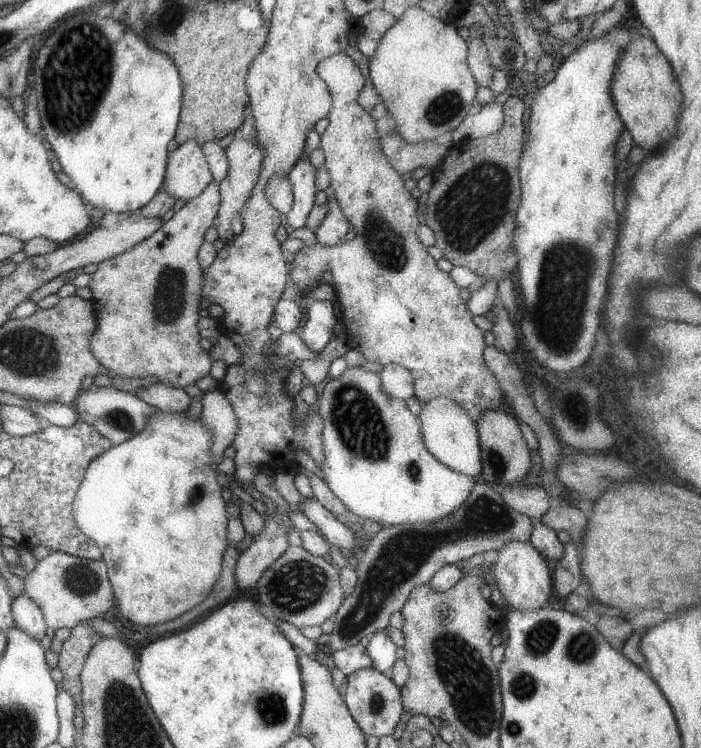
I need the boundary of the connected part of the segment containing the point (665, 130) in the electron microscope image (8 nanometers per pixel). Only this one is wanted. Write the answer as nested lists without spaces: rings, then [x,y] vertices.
[[[634,33],[629,44],[621,49],[611,76],[609,92],[625,130],[631,134],[637,146],[651,150],[671,138],[671,130],[675,130],[675,118],[679,112],[679,88],[671,76],[667,60],[663,54],[659,54],[649,38]]]

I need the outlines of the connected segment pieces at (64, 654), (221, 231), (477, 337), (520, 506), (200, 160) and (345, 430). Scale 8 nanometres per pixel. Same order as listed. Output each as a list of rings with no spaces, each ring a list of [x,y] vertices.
[[[84,622],[77,623],[70,628],[69,637],[62,642],[58,652],[56,666],[61,672],[59,689],[67,692],[74,700],[73,726],[79,732],[83,726],[82,706],[80,702],[80,672],[87,652],[101,636]]]
[[[237,135],[225,150],[225,158],[227,158],[227,174],[223,180],[218,182],[219,184],[219,194],[220,203],[219,210],[212,220],[212,225],[215,230],[217,230],[218,237],[225,243],[231,242],[234,237],[233,232],[231,232],[231,220],[233,216],[239,215],[239,210],[243,206],[243,202],[247,202],[247,198],[251,196],[251,188],[255,186],[255,180],[259,176],[259,169],[263,160],[263,152],[261,148],[255,144],[253,137],[247,136],[247,138],[242,138]]]
[[[339,53],[339,54],[331,55],[323,59],[322,61],[319,61],[318,65],[316,66],[316,73],[319,75],[319,78],[321,78],[321,80],[323,80],[323,82],[327,85],[327,88],[328,88],[328,91],[332,100],[330,111],[327,113],[327,116],[326,116],[326,118],[328,119],[328,123],[325,130],[323,130],[323,133],[320,135],[320,141],[319,141],[319,147],[323,151],[323,154],[324,154],[324,167],[325,167],[325,170],[329,174],[328,193],[330,196],[334,197],[335,200],[337,200],[337,204],[339,204],[339,208],[341,208],[341,214],[343,214],[343,216],[346,216],[349,224],[353,226],[353,229],[355,230],[356,233],[355,233],[355,236],[353,236],[352,240],[348,240],[348,241],[344,240],[342,243],[339,243],[338,245],[323,246],[323,244],[319,244],[319,242],[317,242],[307,247],[307,244],[303,244],[302,248],[300,248],[297,252],[295,252],[295,254],[291,258],[292,259],[291,263],[288,264],[289,268],[288,268],[288,281],[287,282],[290,284],[293,284],[293,287],[295,286],[297,290],[299,291],[299,293],[296,293],[295,296],[297,296],[297,294],[299,294],[298,296],[304,296],[310,291],[312,291],[313,289],[315,289],[316,287],[318,287],[320,285],[320,280],[323,277],[331,276],[331,278],[333,279],[333,290],[335,292],[335,297],[336,297],[335,302],[337,302],[340,305],[340,308],[342,309],[342,314],[341,314],[340,319],[342,323],[346,326],[346,330],[347,330],[347,344],[345,345],[346,349],[357,350],[357,352],[359,352],[359,354],[361,354],[361,356],[363,356],[363,358],[365,358],[367,362],[373,362],[373,364],[377,364],[377,363],[381,365],[397,364],[399,366],[403,366],[403,368],[409,370],[409,372],[411,372],[411,376],[413,376],[414,397],[420,402],[420,404],[429,402],[429,400],[433,400],[433,398],[437,398],[437,396],[445,396],[445,398],[449,398],[449,399],[452,399],[454,402],[457,402],[457,404],[459,404],[465,410],[465,412],[467,412],[467,416],[469,416],[469,418],[474,423],[476,423],[477,420],[479,420],[480,412],[483,412],[485,408],[489,408],[489,410],[499,410],[501,397],[503,396],[499,384],[496,384],[496,380],[495,380],[495,376],[493,376],[493,372],[491,372],[491,370],[487,368],[487,365],[485,364],[485,361],[483,360],[483,357],[482,357],[483,349],[486,347],[485,342],[483,342],[483,331],[480,328],[477,328],[477,325],[473,322],[473,318],[475,316],[472,315],[471,312],[469,312],[469,310],[467,310],[466,301],[462,300],[457,295],[459,292],[459,289],[457,288],[457,286],[455,286],[455,283],[452,282],[451,278],[449,278],[448,273],[441,272],[436,267],[436,260],[433,260],[433,258],[427,253],[427,248],[425,248],[425,246],[423,246],[423,244],[421,244],[419,242],[419,239],[417,238],[416,230],[417,230],[417,227],[419,226],[419,222],[417,222],[416,211],[417,211],[417,208],[419,207],[419,204],[413,198],[413,196],[409,194],[409,191],[407,191],[404,188],[403,186],[404,181],[401,180],[401,175],[399,175],[396,170],[393,170],[391,166],[389,166],[387,159],[384,157],[384,154],[381,150],[379,137],[377,135],[377,132],[375,131],[375,119],[372,118],[370,113],[365,112],[365,110],[363,110],[363,108],[361,108],[361,106],[359,106],[359,103],[356,101],[359,91],[364,86],[364,78],[363,76],[361,76],[360,68],[357,68],[356,62],[353,61],[351,57],[348,57],[346,54]]]
[[[504,486],[501,490],[501,498],[513,510],[527,516],[536,522],[545,514],[550,503],[550,496],[540,486]]]
[[[186,140],[168,152],[161,189],[174,201],[195,198],[211,181],[209,166],[197,141]]]
[[[348,366],[338,377],[328,377],[324,383],[318,388],[319,395],[318,401],[314,408],[321,418],[321,444],[323,452],[323,466],[320,467],[323,472],[323,482],[327,485],[327,488],[335,495],[335,498],[343,504],[343,508],[347,508],[347,512],[355,514],[355,516],[361,516],[363,520],[371,520],[371,522],[377,522],[383,526],[393,526],[397,524],[415,523],[415,522],[435,522],[435,520],[441,520],[441,518],[447,518],[461,502],[465,502],[469,492],[471,492],[474,485],[473,478],[459,474],[447,468],[444,464],[441,464],[436,458],[433,458],[429,451],[423,444],[423,438],[421,438],[421,430],[419,430],[419,421],[417,417],[413,415],[407,406],[405,401],[387,396],[383,390],[381,390],[381,378],[377,372],[366,371],[361,366]]]

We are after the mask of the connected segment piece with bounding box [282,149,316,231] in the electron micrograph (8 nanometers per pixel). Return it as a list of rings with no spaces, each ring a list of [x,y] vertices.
[[[308,149],[299,156],[299,160],[293,164],[287,174],[287,180],[291,184],[293,202],[291,210],[283,215],[282,222],[288,231],[304,226],[305,218],[313,206],[315,194],[315,171],[309,164]]]

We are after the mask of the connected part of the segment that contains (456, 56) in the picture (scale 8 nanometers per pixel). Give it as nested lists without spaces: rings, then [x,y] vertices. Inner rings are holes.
[[[413,5],[404,10],[377,42],[377,48],[368,62],[369,76],[386,106],[386,112],[391,114],[395,122],[395,130],[405,142],[438,141],[446,138],[450,130],[457,128],[468,115],[477,84],[466,61],[467,43],[457,35],[456,29],[452,22],[439,20]]]

